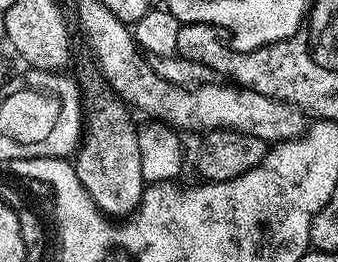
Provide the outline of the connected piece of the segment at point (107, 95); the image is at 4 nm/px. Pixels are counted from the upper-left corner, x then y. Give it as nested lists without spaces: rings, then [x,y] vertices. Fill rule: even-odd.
[[[93,68],[78,78],[82,91],[82,137],[74,155],[74,165],[82,188],[90,192],[103,214],[123,220],[136,213],[146,185],[139,156],[138,126],[132,123],[133,111],[108,86],[99,69]]]

